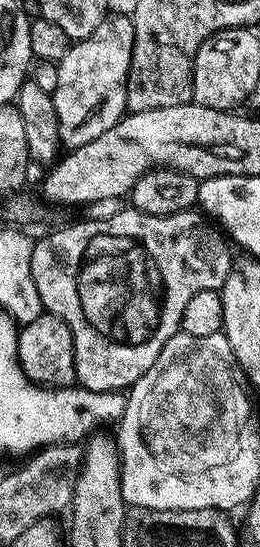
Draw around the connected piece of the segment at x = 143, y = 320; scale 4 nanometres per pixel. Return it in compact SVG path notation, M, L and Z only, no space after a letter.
M127 209L106 220L84 217L80 221L60 227L33 242L30 273L43 310L56 315L70 329L76 383L88 391L123 392L154 365L158 353L162 353L162 345L180 331L182 313L190 297L203 291L219 291L232 272L233 248L196 209L169 215Z

